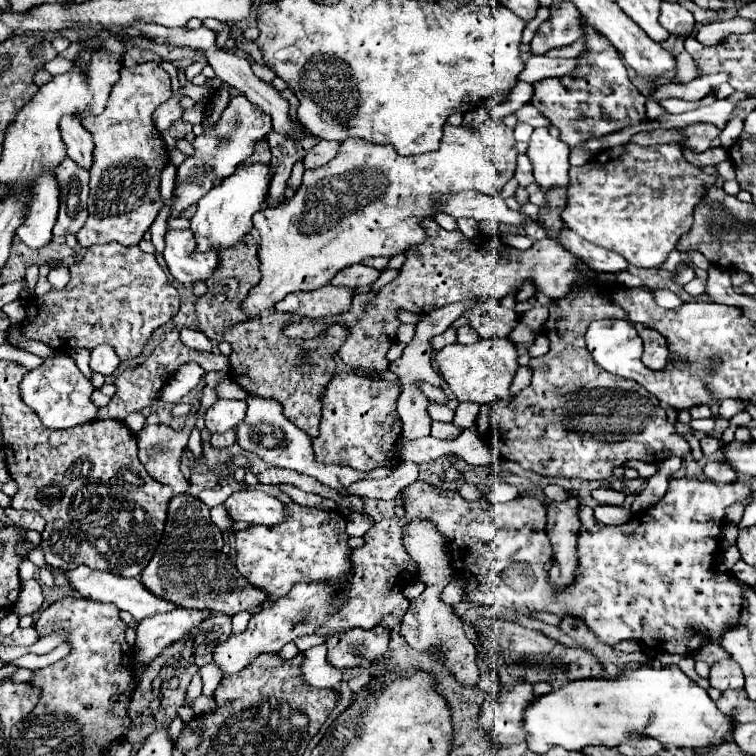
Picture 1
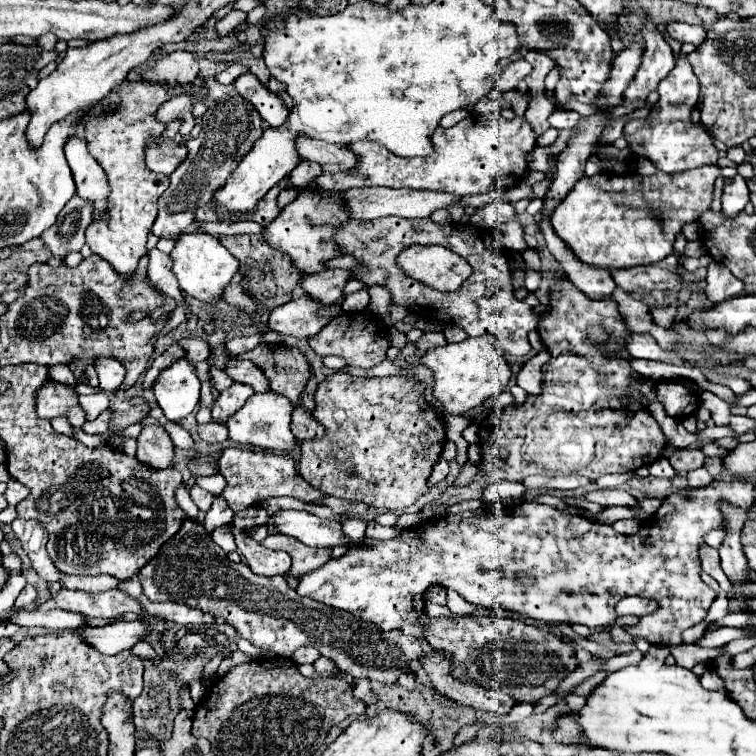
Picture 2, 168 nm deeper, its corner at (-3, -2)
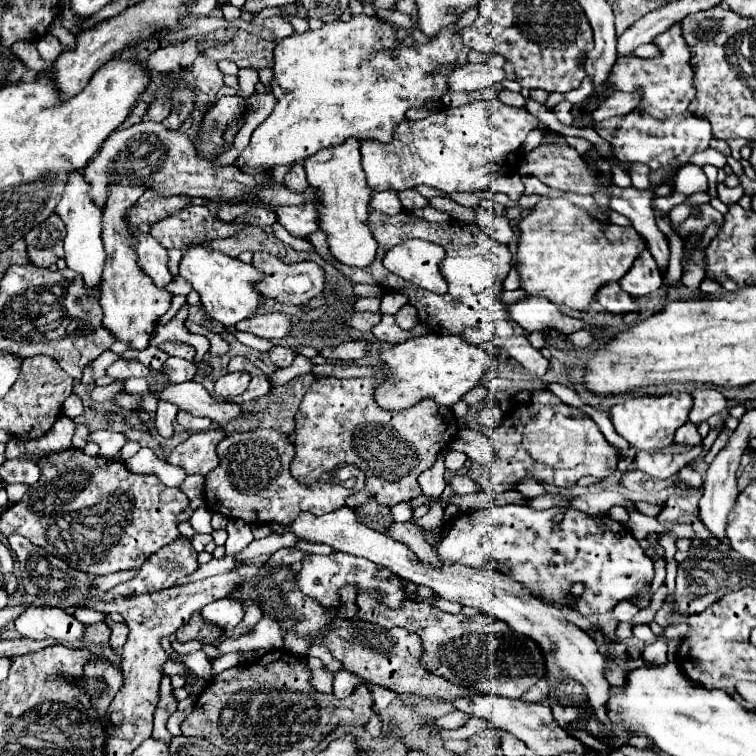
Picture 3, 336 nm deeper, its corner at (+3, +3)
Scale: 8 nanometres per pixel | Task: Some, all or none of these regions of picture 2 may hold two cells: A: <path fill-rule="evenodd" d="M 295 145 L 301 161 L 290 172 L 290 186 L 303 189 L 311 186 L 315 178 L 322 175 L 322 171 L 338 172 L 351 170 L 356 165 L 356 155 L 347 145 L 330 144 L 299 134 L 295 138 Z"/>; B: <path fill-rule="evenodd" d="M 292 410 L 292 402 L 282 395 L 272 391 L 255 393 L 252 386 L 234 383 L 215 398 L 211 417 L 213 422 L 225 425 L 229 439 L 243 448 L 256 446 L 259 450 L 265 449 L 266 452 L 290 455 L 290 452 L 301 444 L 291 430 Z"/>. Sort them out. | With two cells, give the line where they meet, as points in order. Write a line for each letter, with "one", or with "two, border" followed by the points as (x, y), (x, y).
A: two, border (301, 159), (316, 161), (323, 170)
B: two, border (255, 393), (225, 422), (225, 425)

